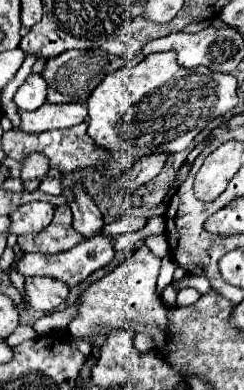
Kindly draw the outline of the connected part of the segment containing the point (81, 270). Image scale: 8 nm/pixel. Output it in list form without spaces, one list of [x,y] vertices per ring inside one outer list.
[[[98,235],[98,237],[86,239],[86,241],[78,243],[76,247],[72,247],[70,251],[64,251],[64,253],[58,253],[58,255],[24,253],[24,257],[18,259],[18,263],[16,263],[16,271],[22,273],[24,277],[52,277],[52,279],[64,281],[68,287],[76,287],[76,285],[82,283],[90,273],[94,273],[94,271],[106,267],[106,265],[114,259],[112,239],[114,239],[114,237]]]

